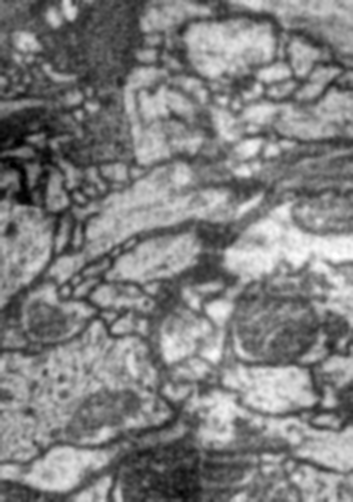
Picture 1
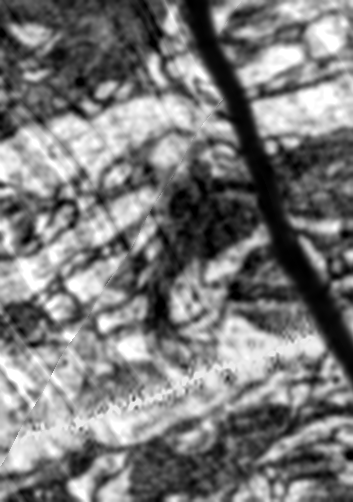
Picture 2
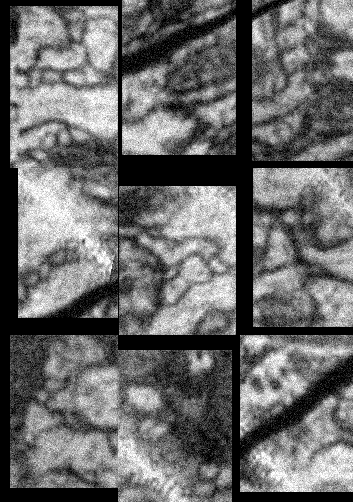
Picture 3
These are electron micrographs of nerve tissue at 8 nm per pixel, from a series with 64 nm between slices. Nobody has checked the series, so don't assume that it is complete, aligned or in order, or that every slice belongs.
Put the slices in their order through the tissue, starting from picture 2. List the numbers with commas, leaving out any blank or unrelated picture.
2, 3, 1

